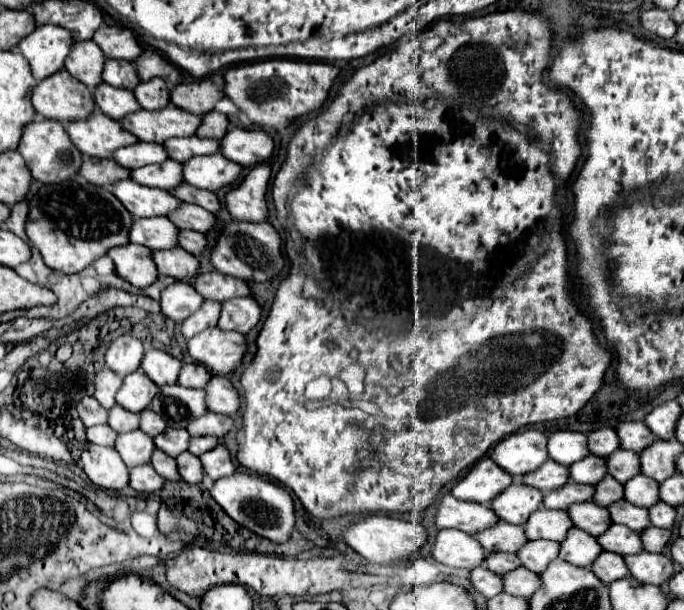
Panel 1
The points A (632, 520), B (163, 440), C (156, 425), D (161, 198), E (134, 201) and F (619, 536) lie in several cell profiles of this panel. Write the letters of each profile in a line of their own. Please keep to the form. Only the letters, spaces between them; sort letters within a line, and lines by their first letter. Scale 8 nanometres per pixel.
A
B
C
D E
F

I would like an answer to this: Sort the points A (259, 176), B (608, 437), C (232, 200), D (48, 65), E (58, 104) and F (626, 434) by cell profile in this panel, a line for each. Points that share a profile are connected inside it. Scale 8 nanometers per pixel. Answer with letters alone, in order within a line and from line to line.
A C
B
D
E
F

